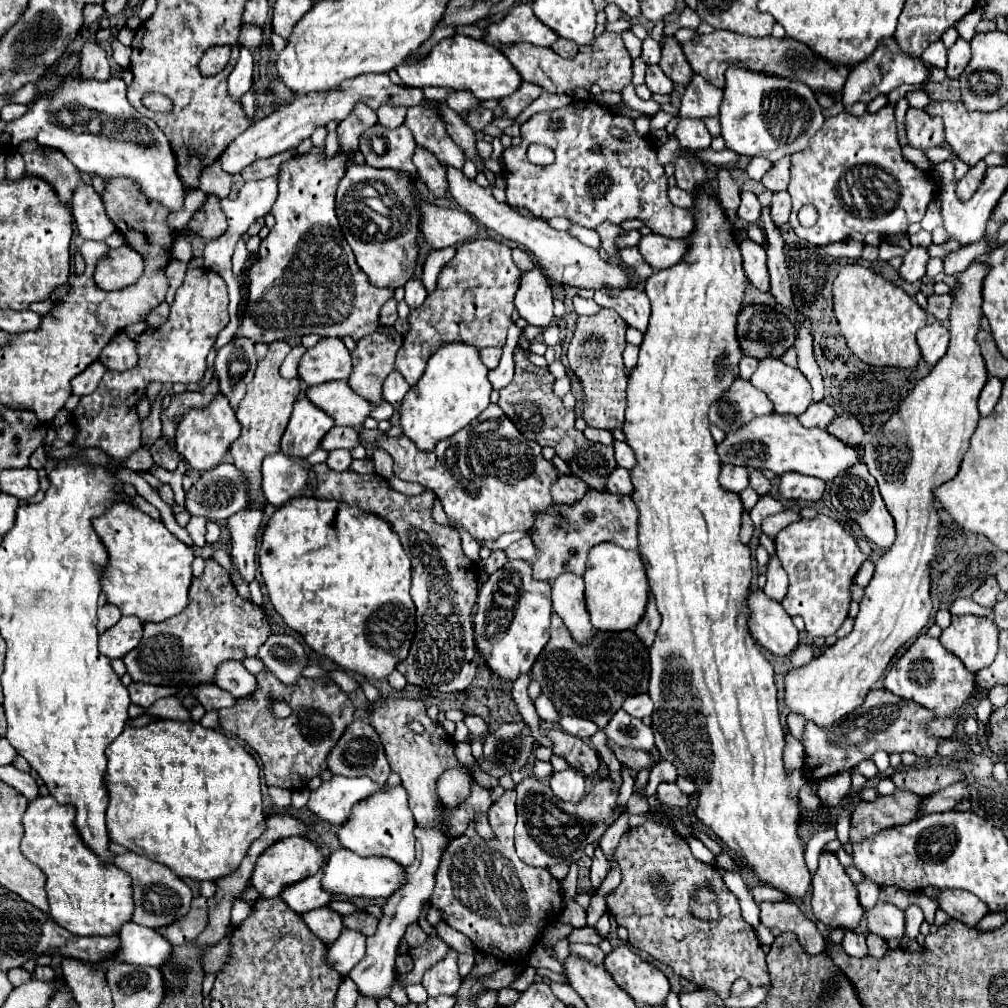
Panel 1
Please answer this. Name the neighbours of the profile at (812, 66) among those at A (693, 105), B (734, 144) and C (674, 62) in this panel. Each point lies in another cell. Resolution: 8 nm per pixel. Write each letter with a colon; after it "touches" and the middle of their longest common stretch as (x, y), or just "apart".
A: touches (707, 80)
B: touches (760, 72)
C: touches (686, 58)

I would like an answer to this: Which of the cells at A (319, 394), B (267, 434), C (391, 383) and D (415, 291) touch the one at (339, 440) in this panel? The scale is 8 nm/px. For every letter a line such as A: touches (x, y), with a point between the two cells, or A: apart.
A: touches (347, 425)
B: apart
C: apart
D: apart

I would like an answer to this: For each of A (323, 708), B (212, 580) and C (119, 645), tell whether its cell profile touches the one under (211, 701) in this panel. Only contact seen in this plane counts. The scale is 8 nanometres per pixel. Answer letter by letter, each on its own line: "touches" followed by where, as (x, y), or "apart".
A: touches (228, 707)
B: touches (201, 684)
C: apart

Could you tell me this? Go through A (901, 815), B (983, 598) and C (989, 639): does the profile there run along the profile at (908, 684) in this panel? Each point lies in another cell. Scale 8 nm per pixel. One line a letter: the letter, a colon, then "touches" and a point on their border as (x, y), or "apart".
A: apart
B: apart
C: touches (955, 655)

